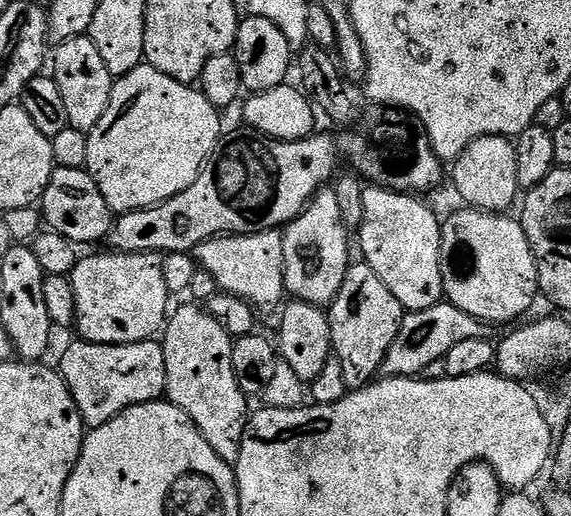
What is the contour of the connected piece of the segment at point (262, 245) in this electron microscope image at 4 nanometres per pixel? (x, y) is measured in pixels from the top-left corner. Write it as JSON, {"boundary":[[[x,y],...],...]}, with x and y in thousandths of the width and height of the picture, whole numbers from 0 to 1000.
{"boundary":[[[461,444],[455,452],[391,455],[373,471],[356,471],[343,484],[343,504],[378,541],[384,562],[427,579],[447,601],[492,593],[501,568],[497,548],[497,463],[483,444]]]}

